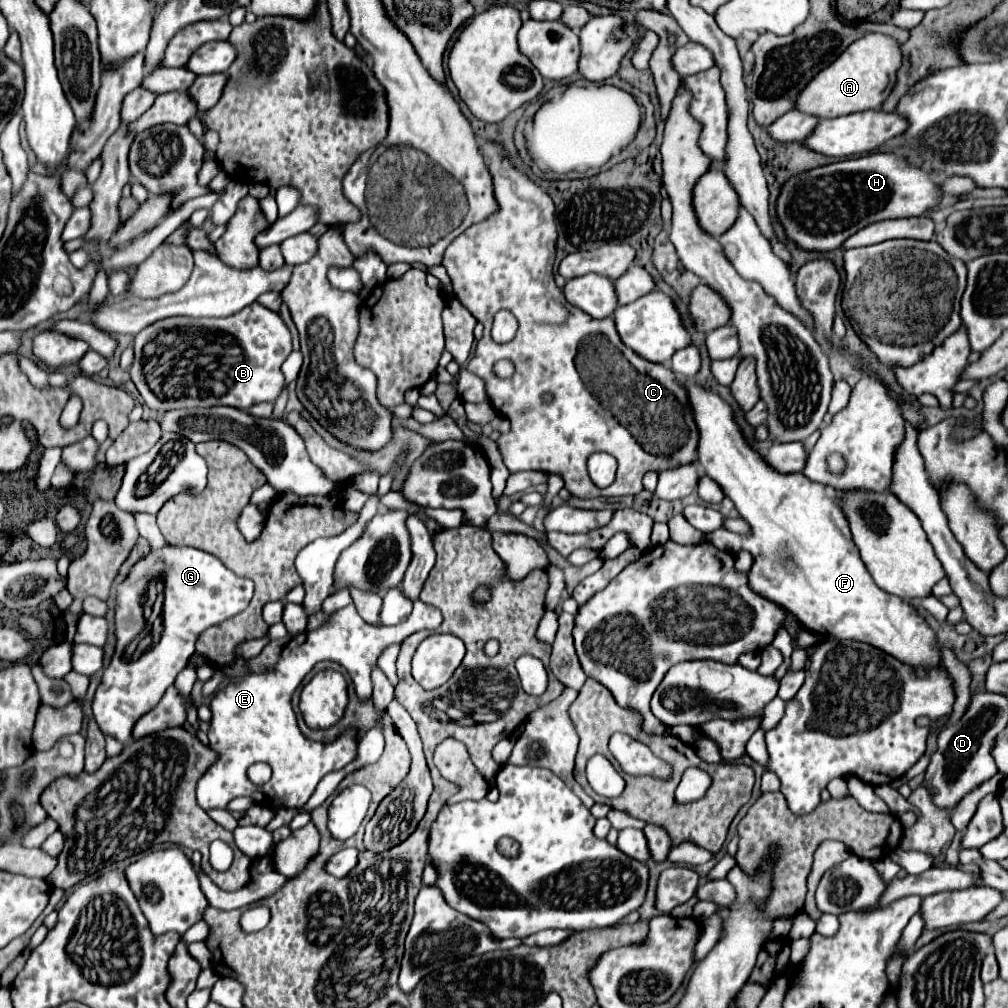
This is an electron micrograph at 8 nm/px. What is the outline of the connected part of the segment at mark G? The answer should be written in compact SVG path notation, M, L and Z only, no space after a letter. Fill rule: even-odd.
M164 546L148 552L142 560L138 560L128 572L120 594L116 594L116 646L92 700L92 712L100 730L114 736L122 744L128 744L132 740L130 736L136 720L160 702L166 688L188 664L190 656L194 654L198 636L208 626L216 626L240 614L248 606L252 592L254 584L250 580L232 574L216 556L210 556L208 552L200 552L196 548ZM156 576L164 580L164 606L160 614L162 634L156 640L156 646L144 646L144 654L128 654L128 650L132 650L128 642L132 642L132 638L136 638L136 634L144 630L144 610L140 606L140 598L148 588L148 582Z

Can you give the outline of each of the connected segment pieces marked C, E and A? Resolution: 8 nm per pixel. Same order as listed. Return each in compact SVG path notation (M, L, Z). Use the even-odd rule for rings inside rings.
M492 142L480 144L480 152L486 158L490 158L490 174L494 182L494 198L496 198L498 210L490 214L486 220L470 226L464 234L460 234L446 248L442 266L446 268L452 280L454 296L460 300L462 306L468 308L468 312L478 322L484 324L484 336L476 346L474 360L468 362L468 370L484 380L490 404L500 416L508 418L512 424L510 434L498 438L498 450L502 454L506 468L510 472L522 472L522 470L558 472L558 476L562 476L564 480L564 488L572 496L594 498L594 496L638 494L642 490L642 476L646 472L664 472L684 464L694 464L698 460L696 456L698 434L692 428L694 414L692 414L688 394L684 386L680 384L680 380L676 378L676 374L670 368L662 364L660 366L650 364L648 360L628 350L620 342L620 336L616 334L612 316L596 320L584 314L582 310L568 306L568 302L564 302L564 294L554 284L554 276L552 276L552 266L556 258L556 220L554 220L556 216L554 216L552 198L540 186L536 186L530 178L526 178L522 172L514 170L514 166L508 162L508 158L504 156L504 150L498 144L492 144ZM498 310L510 310L518 318L516 338L506 344L496 344L490 336L492 320ZM502 358L508 358L514 364L514 374L510 378L498 378L492 372L494 364ZM544 394L550 394L552 398L544 400ZM600 404L608 408L614 416L608 410L604 410ZM594 452L606 452L614 456L618 462L616 478L612 486L604 490L600 490L588 476L586 460Z
M420 600L414 602L412 614L400 622L400 626L370 626L356 612L354 604L348 604L336 610L324 626L318 630L306 630L302 634L292 636L272 670L266 672L250 672L248 662L244 658L234 658L222 672L228 678L226 688L218 690L212 696L210 710L214 714L214 722L210 724L210 748L220 754L218 762L200 778L198 782L198 804L204 810L226 808L230 800L236 796L248 796L256 804L266 808L300 808L314 794L316 784L328 772L344 768L356 756L358 734L348 730L340 738L330 744L320 744L308 740L296 722L292 710L292 694L302 682L302 678L312 670L318 660L336 660L342 664L354 682L356 694L360 698L368 698L372 694L372 668L376 660L390 644L400 644L404 638L418 630L436 630L442 622L440 610L428 606ZM256 762L266 762L272 768L272 780L262 788L252 788L252 782L246 776L248 766Z
M866 34L852 42L830 66L820 70L808 82L794 102L794 110L812 114L816 118L838 118L850 112L864 112L880 108L880 102L892 92L896 70L900 68L900 44L884 34Z

